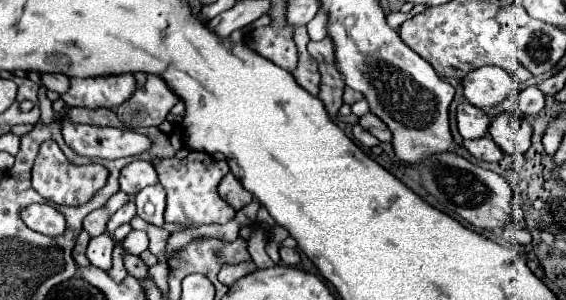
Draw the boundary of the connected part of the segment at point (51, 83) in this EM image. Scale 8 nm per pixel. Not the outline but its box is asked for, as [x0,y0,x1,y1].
[41,73,69,95]

